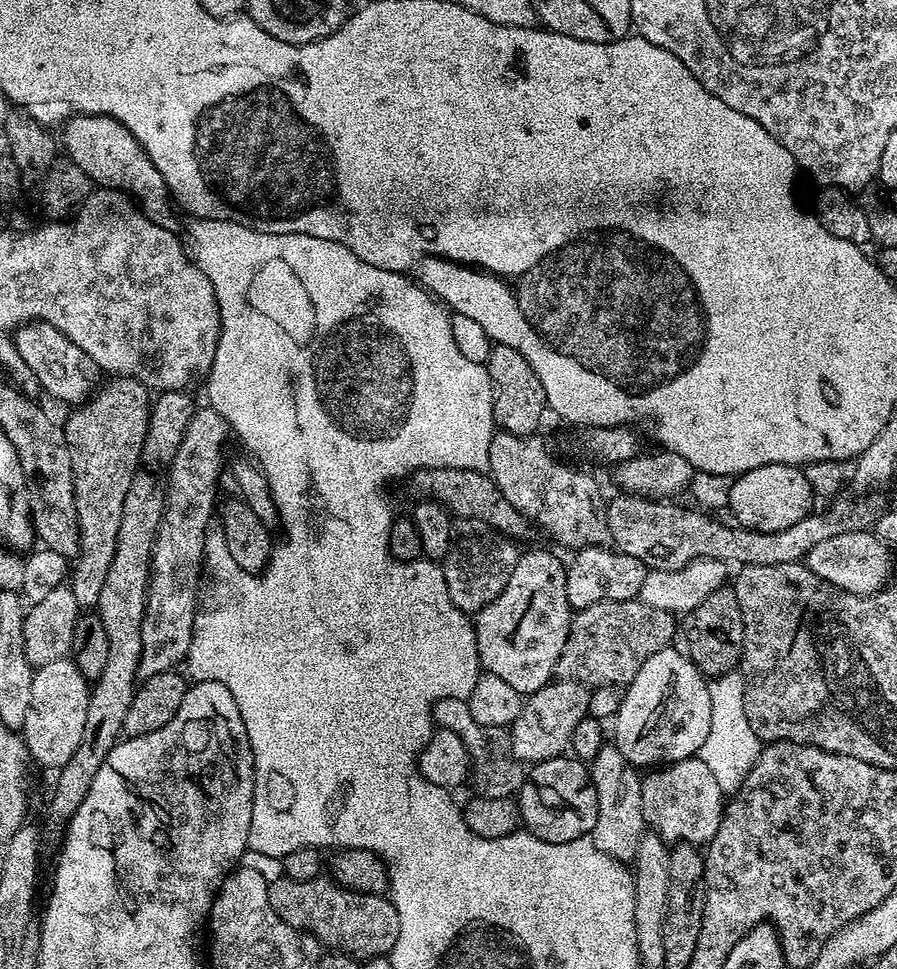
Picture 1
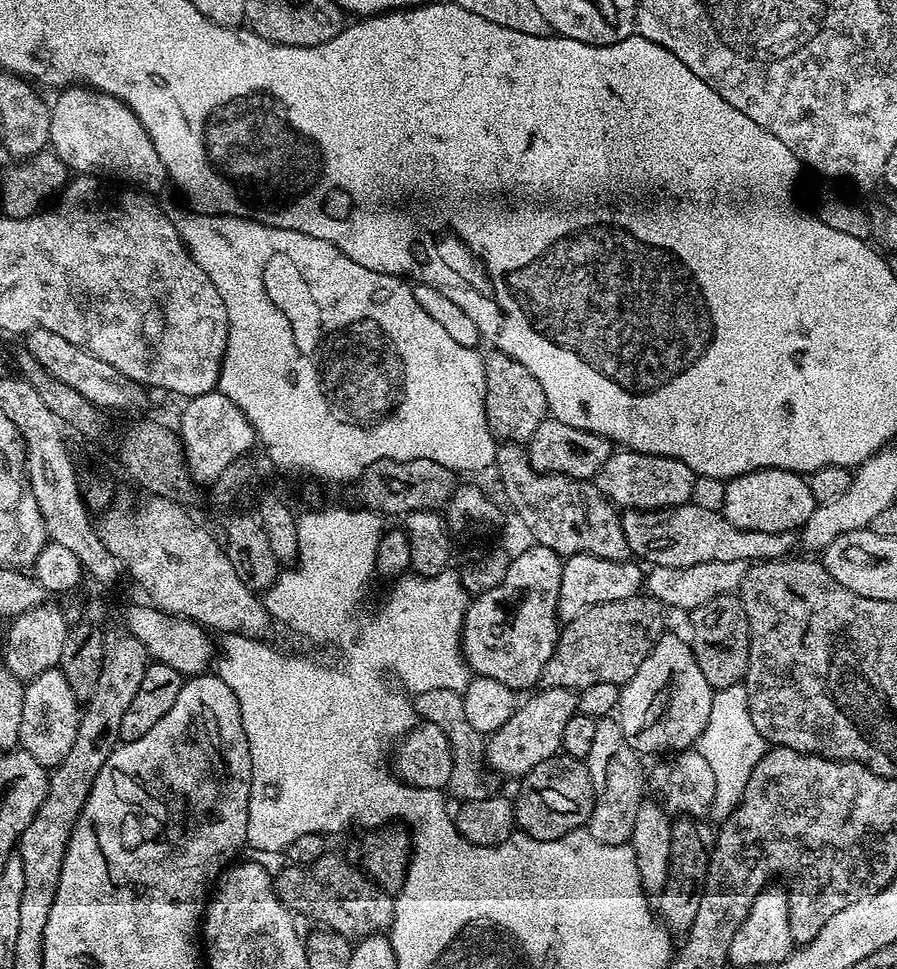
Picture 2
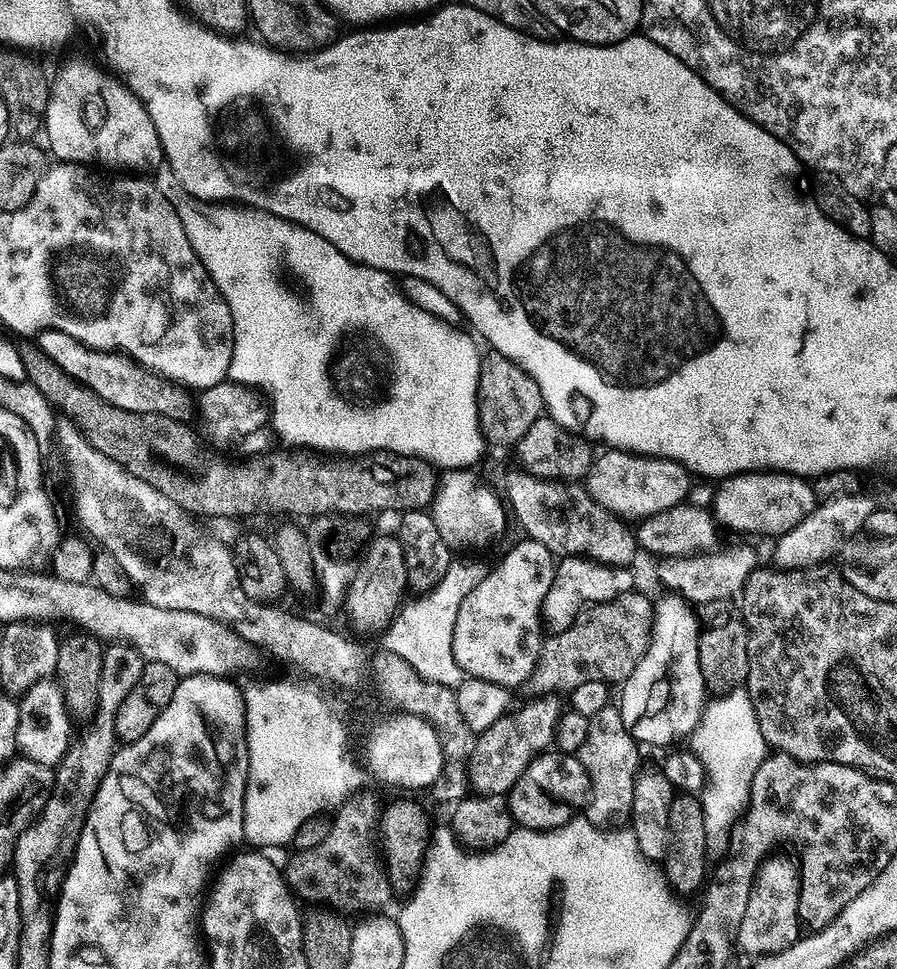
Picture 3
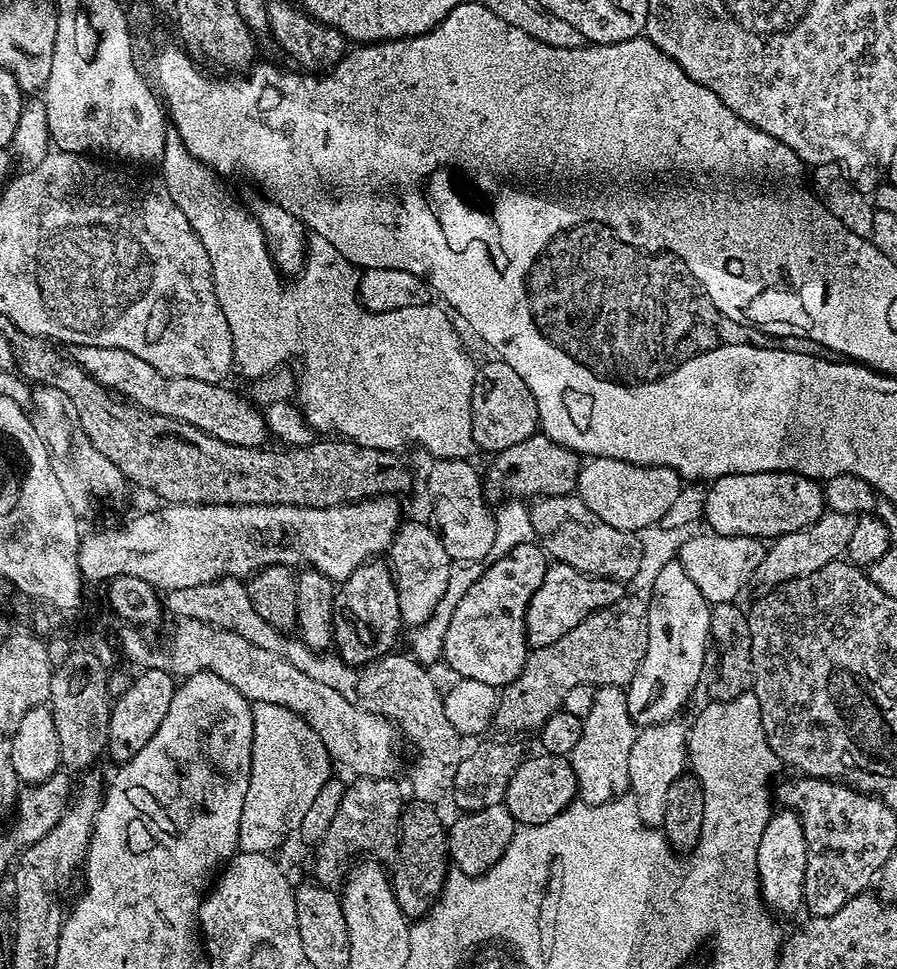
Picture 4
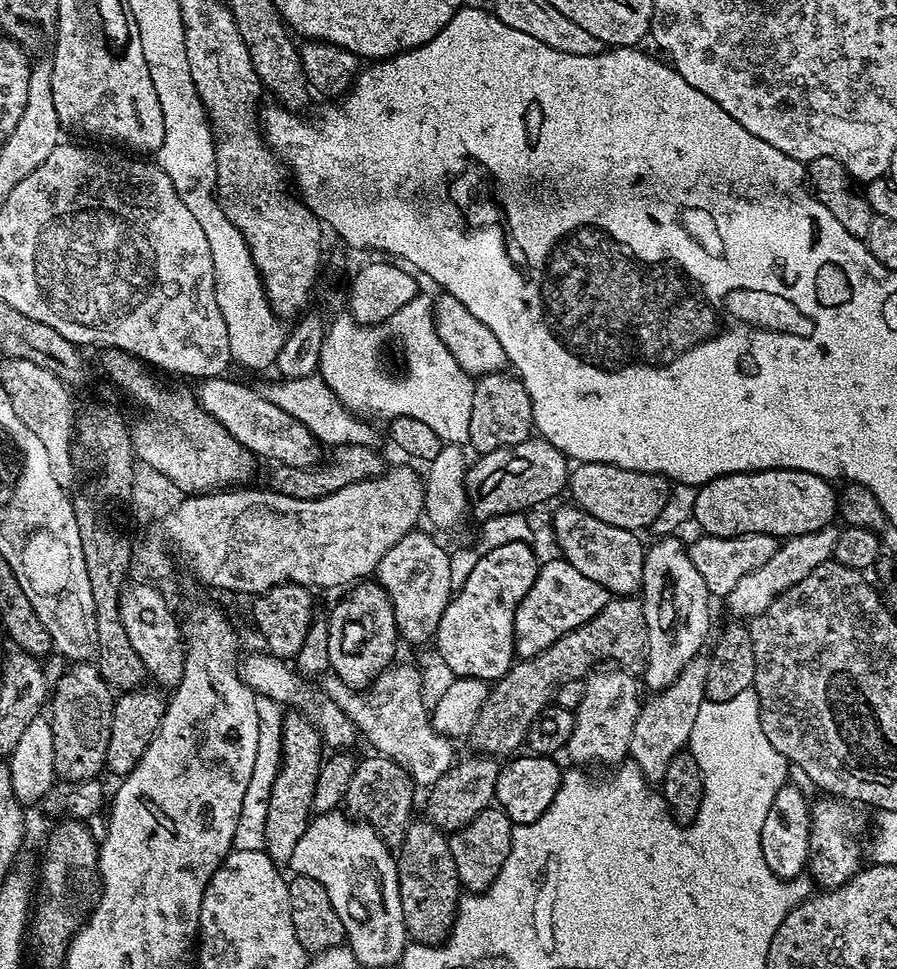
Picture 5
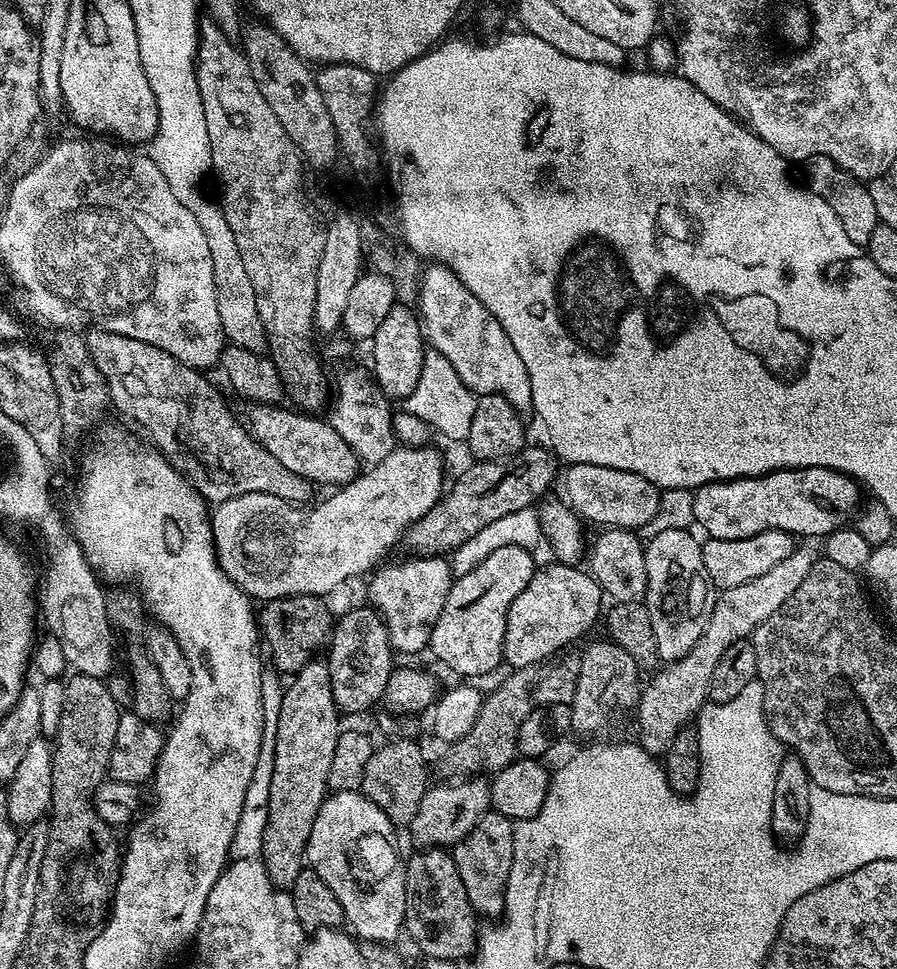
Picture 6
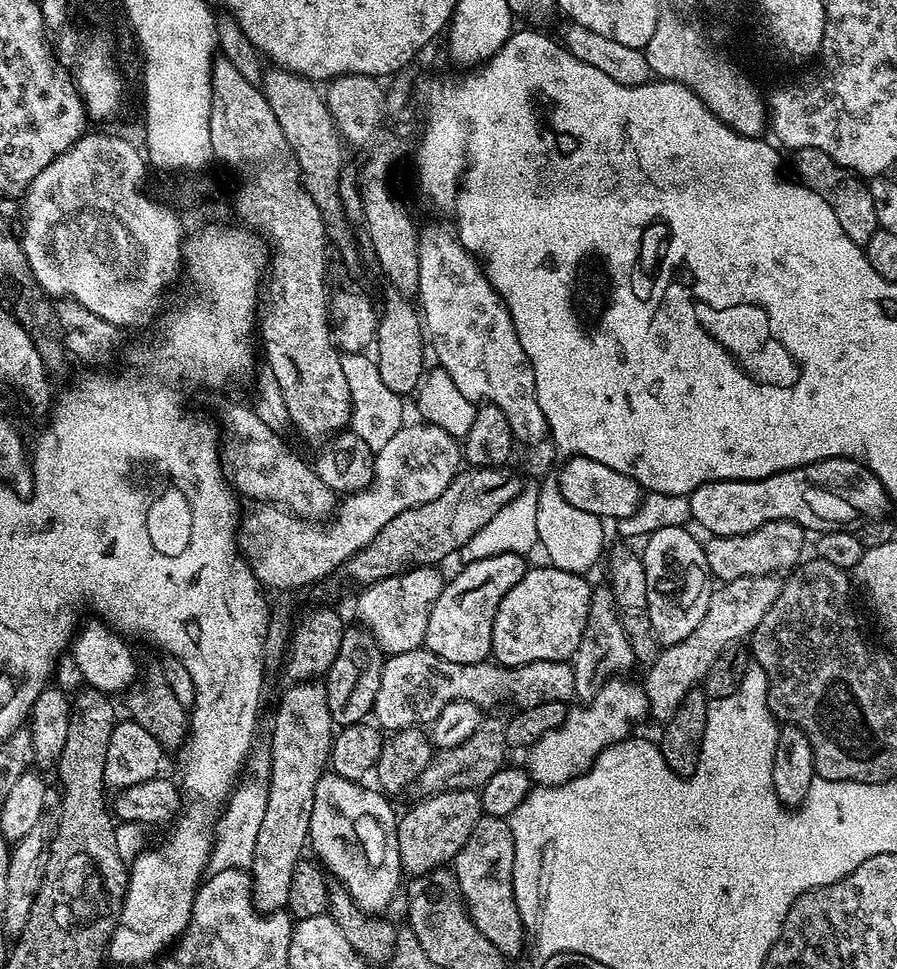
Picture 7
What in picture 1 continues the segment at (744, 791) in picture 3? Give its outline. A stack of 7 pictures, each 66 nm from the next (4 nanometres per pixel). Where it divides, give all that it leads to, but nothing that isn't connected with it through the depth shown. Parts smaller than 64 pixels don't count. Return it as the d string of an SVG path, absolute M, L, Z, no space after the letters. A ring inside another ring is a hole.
M737 670L715 677L708 685L712 699L713 714L710 719L710 732L706 742L702 743L699 758L712 766L714 778L720 780L720 788L726 794L736 792L742 786L746 774L755 766L760 757L762 742L750 730L750 722L746 722L744 709L744 674Z

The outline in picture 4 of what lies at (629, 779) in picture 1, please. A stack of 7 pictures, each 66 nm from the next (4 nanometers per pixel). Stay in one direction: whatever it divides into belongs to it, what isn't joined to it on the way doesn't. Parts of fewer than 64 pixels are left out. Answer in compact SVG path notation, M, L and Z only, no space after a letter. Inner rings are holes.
M620 686L597 687L594 706L582 719L582 738L578 738L578 746L574 746L570 757L576 775L576 790L585 804L605 804L629 791L627 771L638 727L627 710L625 689Z

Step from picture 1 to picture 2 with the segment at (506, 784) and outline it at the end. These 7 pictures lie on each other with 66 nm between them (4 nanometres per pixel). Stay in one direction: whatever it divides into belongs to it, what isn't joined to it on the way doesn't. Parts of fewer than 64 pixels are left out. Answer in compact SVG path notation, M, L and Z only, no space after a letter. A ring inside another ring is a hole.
M431 688L419 693L414 700L414 712L417 717L427 723L438 726L442 734L450 742L452 751L452 776L448 780L447 795L456 799L456 802L477 800L490 795L490 788L484 785L486 773L486 736L485 733L474 730L470 722L466 722L463 695L454 688Z

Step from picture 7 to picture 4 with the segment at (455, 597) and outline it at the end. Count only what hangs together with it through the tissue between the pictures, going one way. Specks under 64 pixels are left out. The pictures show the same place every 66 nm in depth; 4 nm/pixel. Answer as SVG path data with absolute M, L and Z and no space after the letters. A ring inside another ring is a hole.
M539 543L514 546L502 557L491 561L488 569L467 589L463 589L458 606L444 639L443 663L448 663L457 677L486 682L497 690L506 687L528 661L526 610L534 590L542 586L550 563Z

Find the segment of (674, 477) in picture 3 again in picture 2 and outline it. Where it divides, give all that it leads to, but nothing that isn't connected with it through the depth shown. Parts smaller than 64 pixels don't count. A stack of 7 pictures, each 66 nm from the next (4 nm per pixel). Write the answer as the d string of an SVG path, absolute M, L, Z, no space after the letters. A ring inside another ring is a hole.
M616 450L600 467L594 483L617 509L650 512L654 508L673 508L689 503L697 478L690 466L681 460L669 456L652 456L648 452Z

